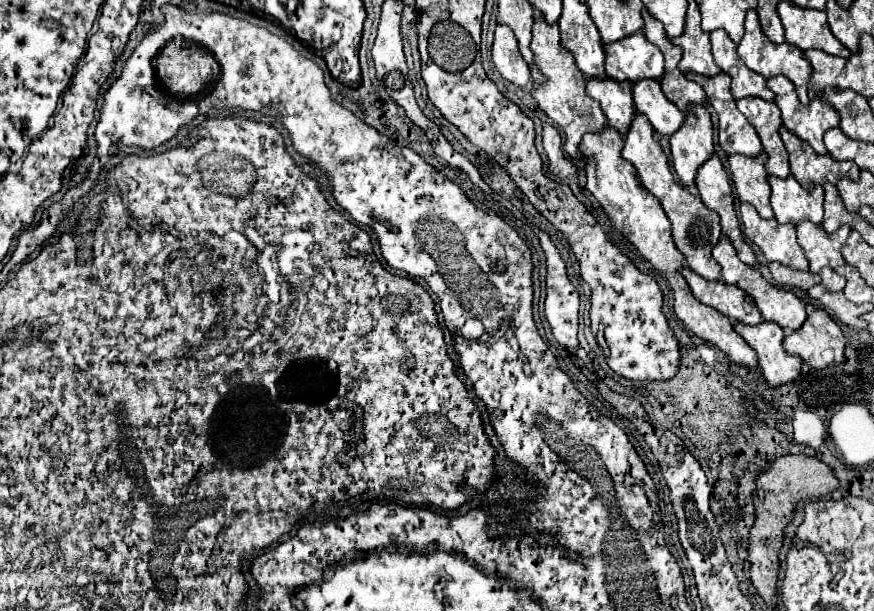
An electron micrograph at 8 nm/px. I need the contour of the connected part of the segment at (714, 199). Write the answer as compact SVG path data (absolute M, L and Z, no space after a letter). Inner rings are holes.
M713 154L701 166L701 172L697 172L697 190L699 190L703 204L719 214L723 234L735 246L739 260L749 264L749 266L755 266L757 256L755 256L753 248L745 242L741 226L739 226L737 212L735 212L735 196L733 196L731 178L725 172L717 154Z

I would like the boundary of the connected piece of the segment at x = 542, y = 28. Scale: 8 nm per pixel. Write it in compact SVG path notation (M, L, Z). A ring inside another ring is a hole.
M537 14L535 18L535 24L533 24L533 40L531 40L531 50L535 54L535 64L539 66L539 70L547 76L547 82L541 84L541 86L533 86L533 98L537 100L539 108L551 118L555 120L563 134L565 134L565 142L563 142L563 148L565 152L571 156L571 158L577 158L577 160L585 160L585 156L579 152L579 144L581 144L581 138L583 134L587 132L601 132L605 130L607 126L607 118L601 110L601 106L589 98L587 90L585 90L585 84L587 84L587 78L581 74L581 70L577 68L575 64L575 58L573 54L569 54L567 48L561 46L561 40L559 40L559 28L557 24L549 26L545 24L545 20L541 20L541 14Z

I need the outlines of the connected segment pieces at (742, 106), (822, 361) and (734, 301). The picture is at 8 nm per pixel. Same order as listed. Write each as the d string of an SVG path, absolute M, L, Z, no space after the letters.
M743 98L737 102L737 108L745 114L745 118L753 124L753 128L761 138L761 144L769 156L765 164L767 174L777 178L789 178L791 176L789 158L783 140L779 136L783 120L777 104L761 98Z
M815 310L807 316L799 332L787 332L783 348L803 358L811 368L823 370L845 360L845 338L837 322L825 312Z
M689 266L681 268L681 274L685 276L693 296L705 304L727 316L733 324L743 322L743 324L761 324L763 318L759 314L759 308L755 302L737 286L729 286L723 282L711 282L695 274Z

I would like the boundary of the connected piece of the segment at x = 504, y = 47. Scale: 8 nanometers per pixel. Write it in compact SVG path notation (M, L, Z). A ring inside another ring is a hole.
M497 26L491 54L493 54L495 68L501 72L501 76L505 80L509 80L521 88L527 88L531 84L529 66L523 62L519 50L517 50L517 40L515 40L511 28Z

